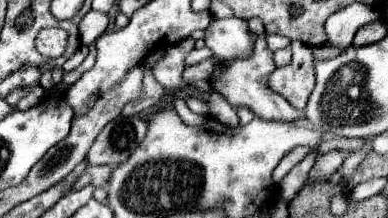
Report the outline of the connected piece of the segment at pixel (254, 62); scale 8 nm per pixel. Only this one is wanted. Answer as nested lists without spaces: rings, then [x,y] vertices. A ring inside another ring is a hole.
[[[266,33],[260,35],[260,43],[256,45],[254,53],[250,59],[244,61],[234,61],[230,63],[230,67],[226,67],[226,71],[222,73],[222,77],[212,79],[212,89],[222,93],[230,105],[234,107],[246,107],[250,109],[256,117],[264,119],[264,121],[282,121],[282,123],[302,123],[306,121],[304,111],[294,109],[284,97],[280,97],[278,93],[274,93],[272,89],[268,89],[268,73],[272,73],[274,69],[274,53],[268,49],[266,43]]]

